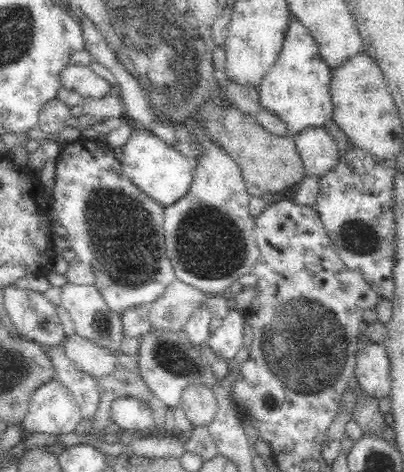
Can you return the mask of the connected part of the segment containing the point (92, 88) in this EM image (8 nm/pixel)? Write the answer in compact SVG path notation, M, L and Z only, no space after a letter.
M68 64L62 72L63 88L77 92L82 98L100 99L117 92L108 80L94 72L90 64L88 66Z

